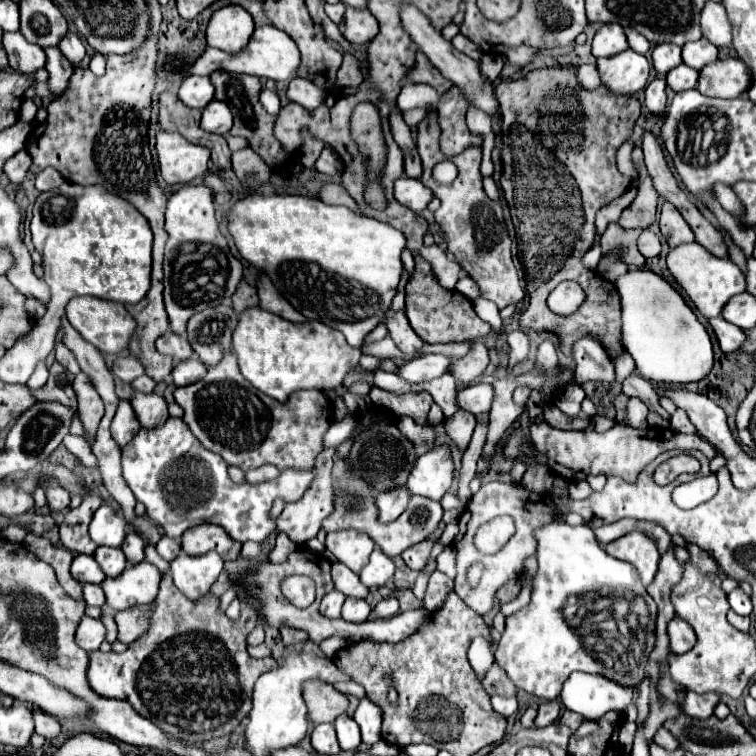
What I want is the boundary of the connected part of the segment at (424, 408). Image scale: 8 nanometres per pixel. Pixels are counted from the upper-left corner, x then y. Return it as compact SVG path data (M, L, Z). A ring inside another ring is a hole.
M376 386L370 392L370 400L376 406L388 408L396 416L410 416L412 420L416 420L420 424L426 424L426 414L434 402L428 392L410 392L410 394L396 396L396 394L390 394Z

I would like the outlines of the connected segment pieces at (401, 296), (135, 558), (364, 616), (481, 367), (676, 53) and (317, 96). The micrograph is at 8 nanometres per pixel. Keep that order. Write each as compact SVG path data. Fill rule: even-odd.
M404 266L404 272L402 272L402 278L397 287L397 294L392 300L392 309L394 311L404 310L405 308L405 286L408 282L408 279L408 271Z
M130 532L126 536L124 544L122 544L122 550L124 550L124 554L126 554L126 558L128 558L130 564L138 564L138 562L144 560L144 548L146 548L146 542L136 532Z
M346 598L344 606L342 606L342 618L346 622L364 622L368 620L372 608L368 606L366 600L354 600L354 598Z
M474 344L474 348L466 354L464 362L452 362L448 372L460 382L460 384L472 384L476 378L482 376L490 362L488 348L484 344Z
M658 44L652 50L652 66L658 74L666 74L668 70L672 70L674 66L682 64L682 56L680 56L680 48L674 44Z
M292 78L288 84L286 96L288 96L288 100L304 106L306 110L316 110L324 102L322 90L306 78Z

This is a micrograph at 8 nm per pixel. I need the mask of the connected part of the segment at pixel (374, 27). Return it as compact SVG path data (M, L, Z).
M346 6L344 26L340 24L340 32L352 44L368 44L378 34L378 20L370 14L370 10Z

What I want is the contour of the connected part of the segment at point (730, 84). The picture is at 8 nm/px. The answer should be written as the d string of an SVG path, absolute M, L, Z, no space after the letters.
M738 58L716 60L700 70L698 90L714 98L738 98L750 86L748 66Z

